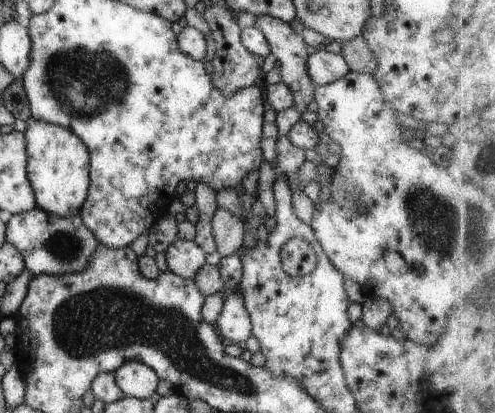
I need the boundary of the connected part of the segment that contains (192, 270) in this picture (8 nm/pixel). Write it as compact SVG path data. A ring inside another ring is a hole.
M175 240L163 249L169 271L193 278L205 263L206 253L193 240Z

